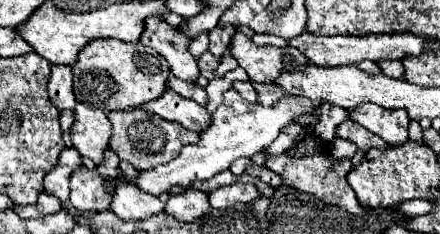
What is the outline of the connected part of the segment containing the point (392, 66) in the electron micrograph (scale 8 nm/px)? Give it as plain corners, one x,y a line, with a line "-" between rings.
382,60
382,62
378,62
378,66
382,68
382,74
384,76
398,78
398,80
404,78
404,68
402,68
402,62
400,60

